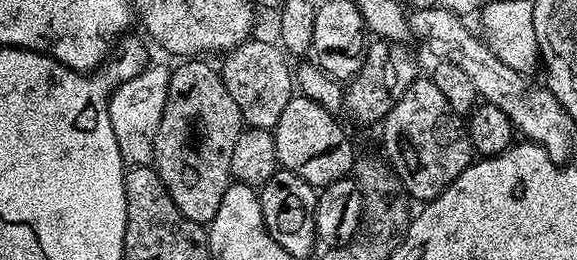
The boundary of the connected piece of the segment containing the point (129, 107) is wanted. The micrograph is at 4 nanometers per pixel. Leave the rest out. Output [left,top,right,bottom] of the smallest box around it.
[108,67,171,168]

